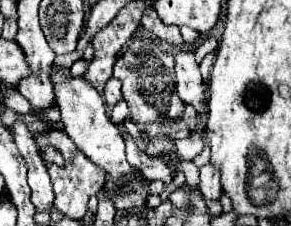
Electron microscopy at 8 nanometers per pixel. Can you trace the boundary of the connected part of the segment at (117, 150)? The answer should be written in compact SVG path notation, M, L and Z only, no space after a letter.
M58 71L58 73L50 73L52 83L56 87L56 105L62 113L62 123L64 123L64 133L78 145L78 149L90 159L96 161L96 165L100 169L106 171L106 175L112 177L112 181L118 181L120 177L126 179L142 179L142 187L148 191L148 181L142 177L140 169L132 167L126 161L126 151L124 151L124 139L118 131L118 127L110 121L108 113L106 113L106 105L104 99L100 97L100 93L88 85L82 77L70 77L68 71Z

